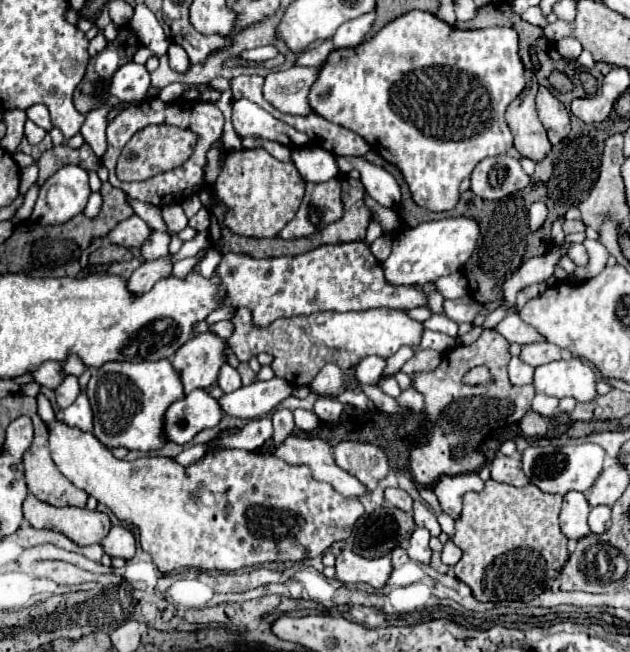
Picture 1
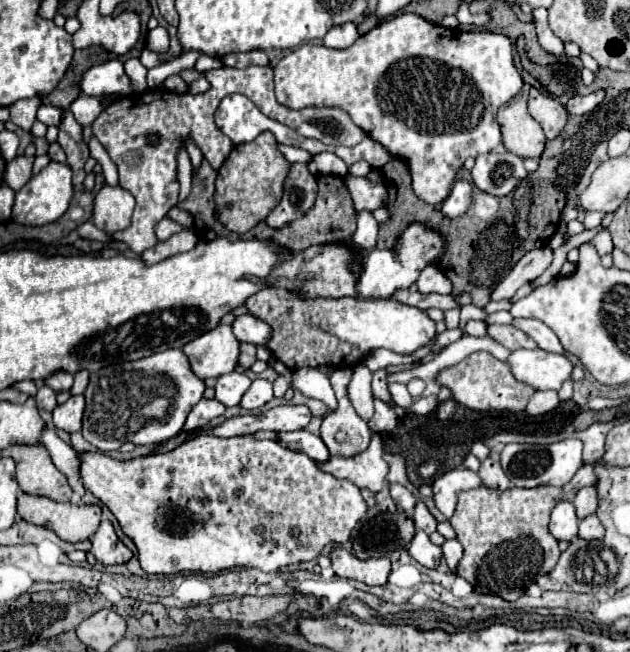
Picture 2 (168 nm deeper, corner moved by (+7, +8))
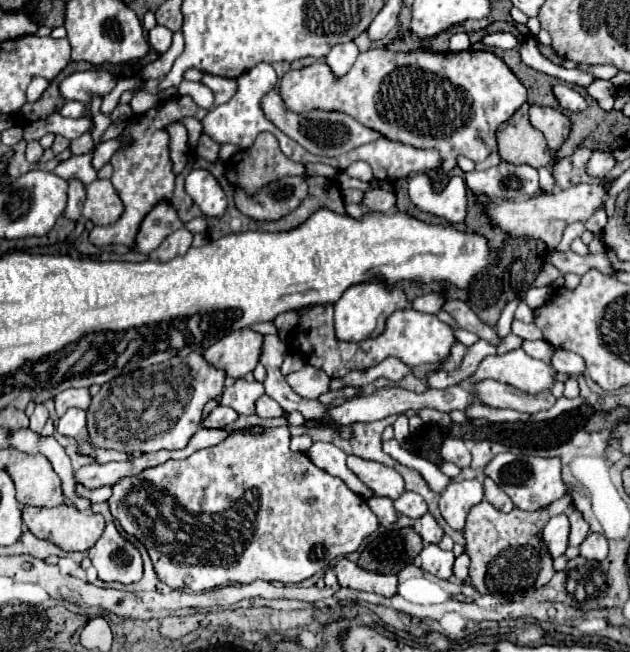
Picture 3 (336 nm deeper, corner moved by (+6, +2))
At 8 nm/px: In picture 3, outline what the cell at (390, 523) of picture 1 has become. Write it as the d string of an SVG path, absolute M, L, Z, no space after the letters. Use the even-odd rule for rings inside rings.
M412 527L386 529L370 537L360 553L358 565L376 573L398 573L422 551L422 539Z

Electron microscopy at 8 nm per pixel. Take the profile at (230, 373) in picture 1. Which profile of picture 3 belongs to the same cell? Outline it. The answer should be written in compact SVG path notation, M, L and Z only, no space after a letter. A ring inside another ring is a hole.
M236 379L234 385L224 389L222 405L232 407L236 413L252 415L254 413L254 401L260 395L264 395L264 383L260 383L260 381L248 383L246 379Z

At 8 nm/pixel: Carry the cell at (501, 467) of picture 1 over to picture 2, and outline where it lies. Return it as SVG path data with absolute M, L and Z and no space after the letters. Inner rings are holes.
M487 457L487 459L481 463L479 477L481 477L483 485L489 487L489 489L505 491L505 489L511 487L511 483L507 481L507 477L505 477L501 465L499 465L499 459L495 459L495 457Z

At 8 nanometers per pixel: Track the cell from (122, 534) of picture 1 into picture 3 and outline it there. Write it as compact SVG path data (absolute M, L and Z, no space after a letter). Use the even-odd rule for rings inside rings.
M106 523L102 537L90 549L90 561L98 571L98 579L106 583L134 583L142 579L142 557L138 549L118 533L114 523Z

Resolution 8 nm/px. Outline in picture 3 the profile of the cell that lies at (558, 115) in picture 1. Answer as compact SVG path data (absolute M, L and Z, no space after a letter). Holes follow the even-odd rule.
M532 105L530 107L530 123L544 133L548 147L552 151L560 149L560 145L564 143L564 139L570 133L570 121L564 113L552 109L552 107L538 107Z

